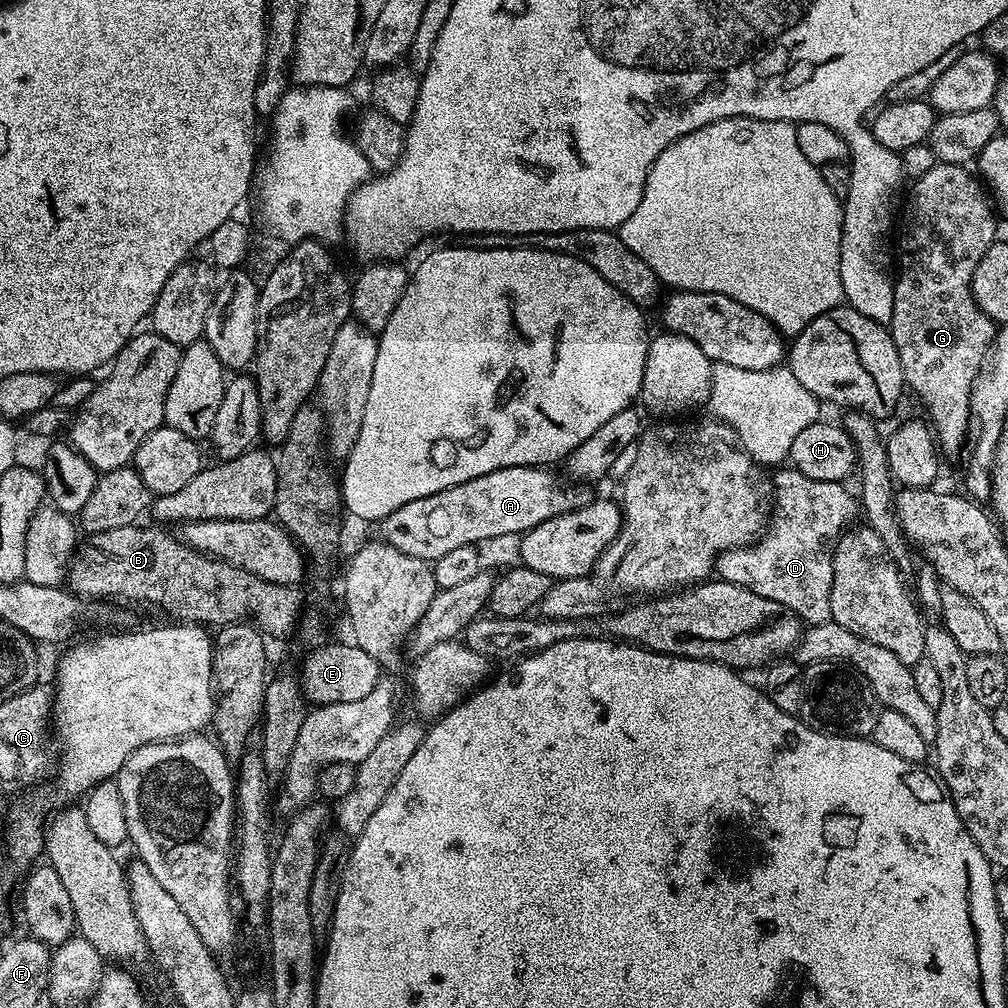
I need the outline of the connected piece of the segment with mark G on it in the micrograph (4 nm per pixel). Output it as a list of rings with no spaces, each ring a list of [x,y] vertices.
[[[938,162],[926,170],[926,174],[915,177],[913,184],[916,185],[908,196],[908,205],[905,208],[903,205],[902,219],[898,224],[898,252],[901,256],[898,256],[898,271],[894,276],[896,285],[890,331],[894,346],[898,346],[905,385],[924,403],[939,451],[945,457],[965,451],[970,436],[974,385],[985,367],[998,331],[994,321],[972,297],[974,270],[978,262],[982,262],[982,254],[986,254],[988,247],[998,239],[998,216],[986,195],[985,185],[968,171],[959,164]]]

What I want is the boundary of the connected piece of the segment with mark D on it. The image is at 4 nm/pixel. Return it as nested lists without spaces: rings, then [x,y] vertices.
[[[784,466],[773,478],[776,505],[771,505],[766,531],[754,544],[720,553],[716,557],[715,575],[721,580],[754,590],[786,606],[805,625],[831,621],[830,586],[832,585],[832,551],[836,541],[858,516],[858,500],[844,489],[841,481],[822,482],[806,478],[797,468]]]

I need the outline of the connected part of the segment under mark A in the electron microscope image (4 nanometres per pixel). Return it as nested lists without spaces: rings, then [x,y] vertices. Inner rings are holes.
[[[510,466],[502,470],[494,470],[490,474],[482,474],[482,478],[470,478],[470,482],[450,486],[438,494],[430,494],[426,498],[406,502],[406,506],[398,506],[394,514],[386,514],[386,518],[379,521],[379,539],[394,546],[394,550],[402,550],[402,554],[435,562],[442,559],[444,554],[450,553],[450,550],[460,546],[478,545],[483,539],[497,537],[500,534],[523,534],[550,518],[561,516],[563,512],[573,512],[575,508],[592,503],[594,496],[584,489],[587,487],[577,486],[572,482],[563,484],[552,472],[555,471],[544,466],[535,468]]]

